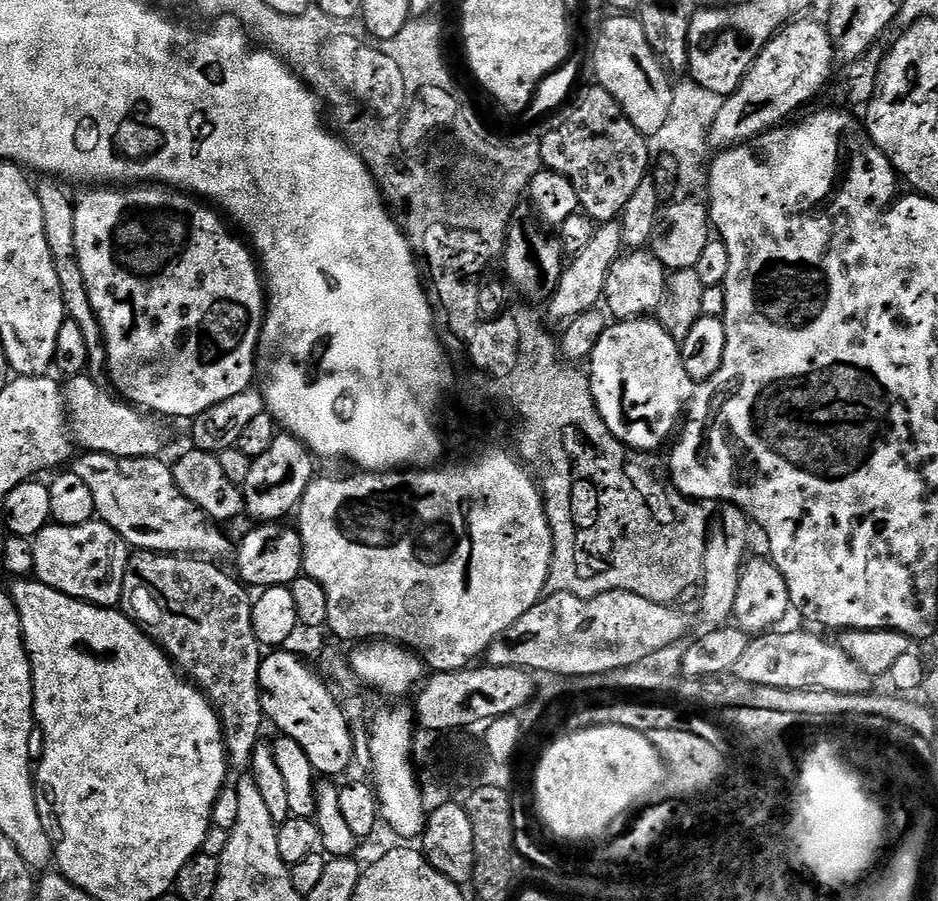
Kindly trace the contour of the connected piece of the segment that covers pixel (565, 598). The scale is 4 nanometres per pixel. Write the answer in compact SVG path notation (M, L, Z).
M610 590L609 593L598 594L597 597L590 599L575 597L570 593L558 593L553 596L545 595L530 610L526 610L526 614L522 614L522 618L518 618L518 622L514 622L514 626L502 630L502 634L498 634L498 638L494 638L494 642L490 642L486 653L486 660L493 668L523 668L533 674L539 672L549 672L549 677L557 676L593 676L594 674L606 674L610 670L622 670L626 666L634 666L635 664L643 664L645 660L650 658L652 654L663 650L672 644L679 644L685 639L683 637L692 628L692 620L684 612L679 612L676 606L672 604L659 604L650 598L642 598L642 594L630 594L626 590Z

